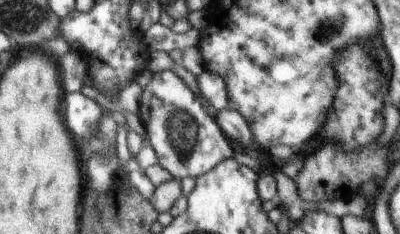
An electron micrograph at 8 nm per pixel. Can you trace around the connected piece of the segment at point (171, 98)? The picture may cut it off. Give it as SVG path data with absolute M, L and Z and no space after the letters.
M162 70L153 74L151 82L142 92L138 108L140 108L140 122L142 122L148 138L150 138L150 143L156 152L156 156L158 156L159 165L166 172L170 172L170 176L174 178L180 178L180 180L184 177L198 178L198 176L207 174L218 162L222 162L226 158L233 158L236 154L226 140L215 118L203 106L202 100L172 70Z

